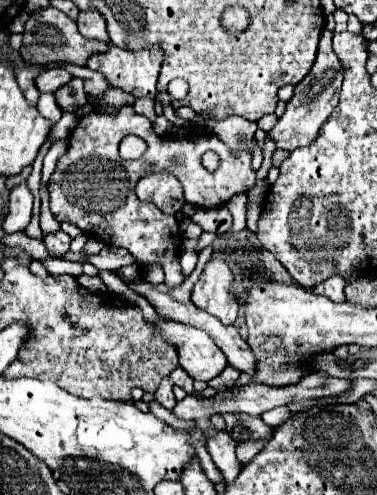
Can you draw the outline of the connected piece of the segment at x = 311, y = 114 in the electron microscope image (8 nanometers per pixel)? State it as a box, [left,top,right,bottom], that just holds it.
[270,30,342,152]

